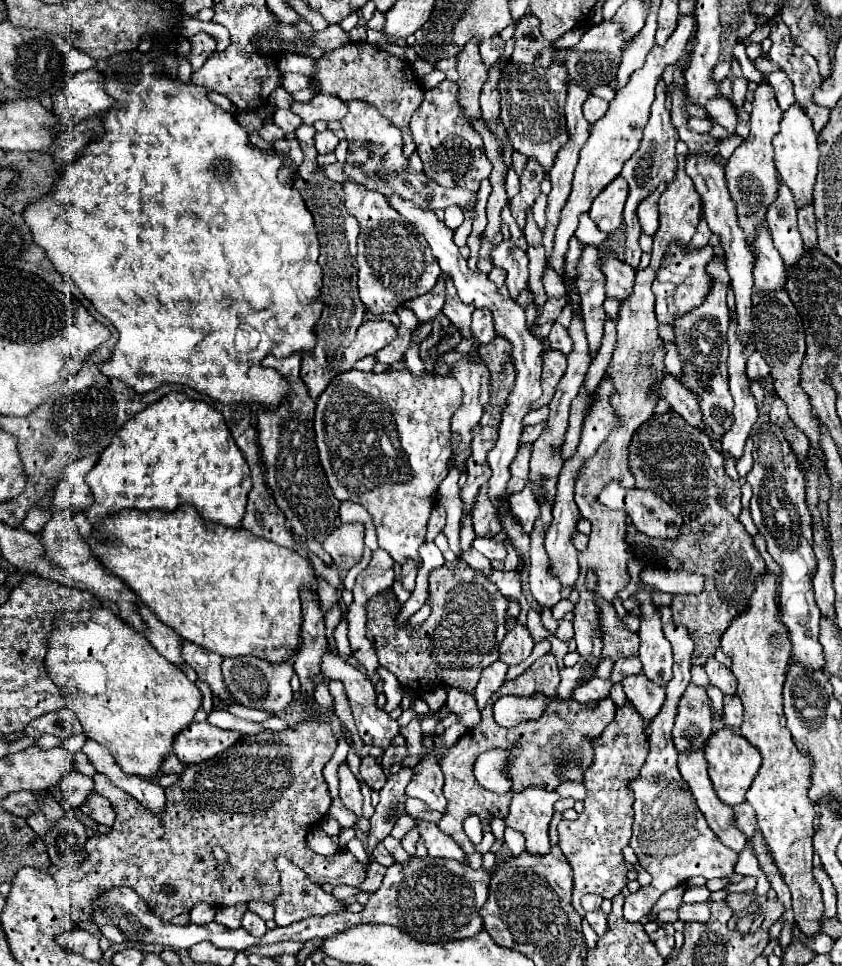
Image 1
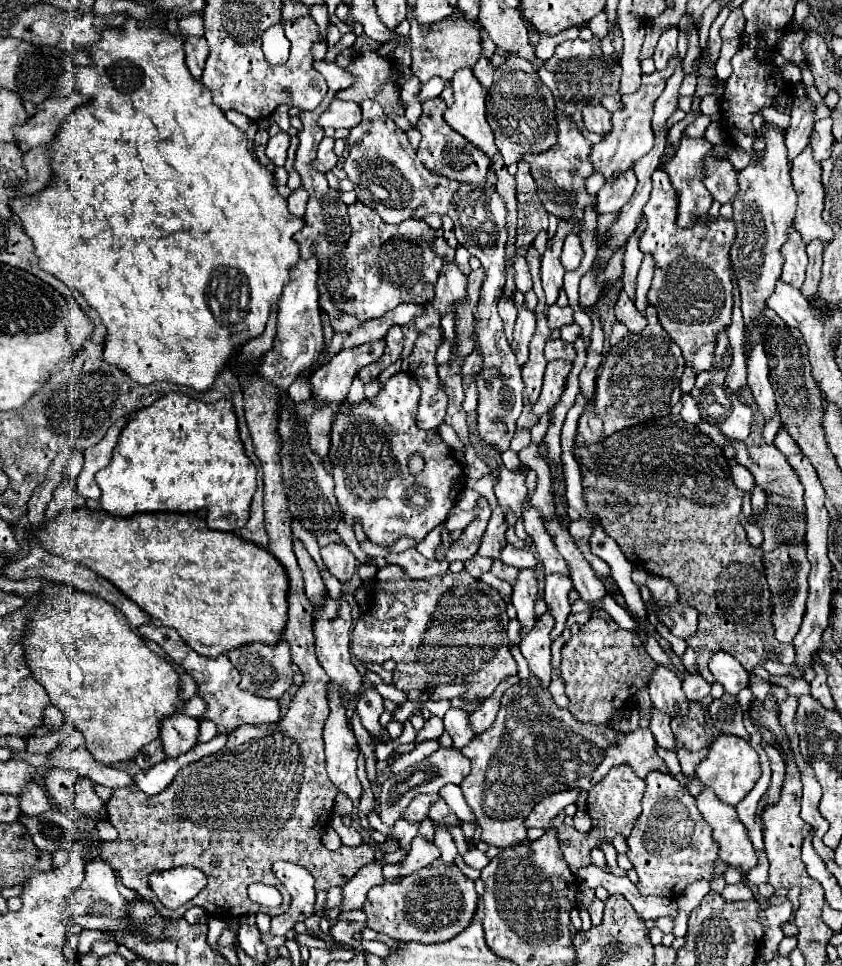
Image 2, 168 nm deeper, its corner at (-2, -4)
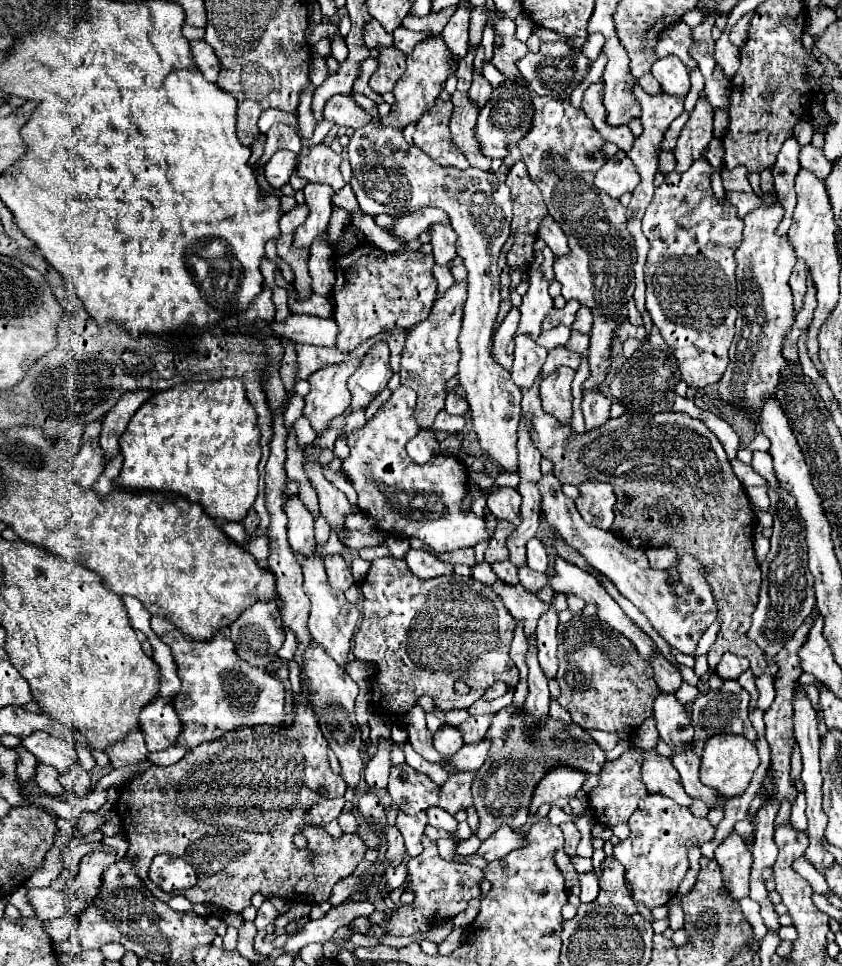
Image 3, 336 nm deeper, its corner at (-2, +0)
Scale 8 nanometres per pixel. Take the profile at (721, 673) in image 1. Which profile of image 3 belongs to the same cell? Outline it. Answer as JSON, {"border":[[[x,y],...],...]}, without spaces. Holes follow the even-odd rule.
{"border":[[[724,653],[718,667],[716,667],[716,673],[720,679],[738,679],[744,671],[748,671],[748,659],[746,657],[738,657],[734,653]]]}

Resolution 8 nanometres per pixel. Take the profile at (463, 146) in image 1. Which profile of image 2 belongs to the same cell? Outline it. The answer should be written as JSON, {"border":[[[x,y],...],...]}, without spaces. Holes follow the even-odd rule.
{"border":[[[440,97],[422,103],[422,115],[416,125],[418,131],[422,133],[422,141],[418,145],[418,159],[424,163],[426,169],[444,175],[448,179],[456,179],[462,183],[484,183],[490,167],[490,159],[480,149],[472,147],[472,143],[468,143],[460,133],[456,133],[444,121],[442,117],[444,111],[446,111],[446,103]]]}

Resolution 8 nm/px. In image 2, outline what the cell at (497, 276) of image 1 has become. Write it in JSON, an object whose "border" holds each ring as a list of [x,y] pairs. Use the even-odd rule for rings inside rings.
{"border":[[[502,297],[500,303],[498,303],[498,313],[500,313],[502,321],[504,321],[506,339],[508,339],[508,343],[512,343],[512,329],[514,329],[514,321],[516,321],[518,311],[516,311],[516,307],[514,307],[514,303],[510,299],[504,299]]]}

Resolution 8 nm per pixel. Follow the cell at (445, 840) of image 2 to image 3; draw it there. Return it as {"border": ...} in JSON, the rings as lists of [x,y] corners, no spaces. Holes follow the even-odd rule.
{"border":[[[428,807],[428,823],[432,827],[438,827],[438,829],[444,829],[448,833],[454,833],[456,827],[458,827],[458,821],[454,815],[450,815],[448,811],[440,809],[440,807]]]}

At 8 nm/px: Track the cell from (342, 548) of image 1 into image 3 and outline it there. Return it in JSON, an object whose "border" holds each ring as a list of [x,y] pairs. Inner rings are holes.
{"border":[[[326,555],[324,565],[326,565],[326,573],[328,573],[328,583],[332,587],[346,591],[354,583],[352,571],[350,571],[348,563],[342,559],[342,555]]]}

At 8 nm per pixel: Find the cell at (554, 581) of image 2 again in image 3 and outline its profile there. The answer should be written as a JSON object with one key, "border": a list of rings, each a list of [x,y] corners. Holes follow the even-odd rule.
{"border":[[[550,603],[550,609],[540,617],[536,639],[538,639],[538,661],[540,667],[546,671],[548,679],[552,679],[558,671],[556,659],[556,627],[558,627],[558,609]]]}

